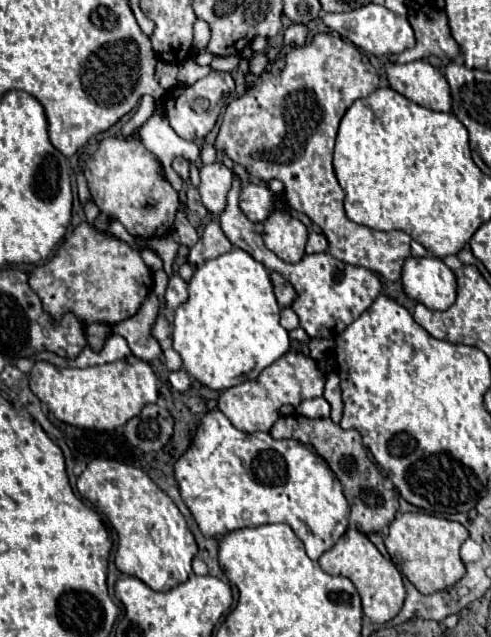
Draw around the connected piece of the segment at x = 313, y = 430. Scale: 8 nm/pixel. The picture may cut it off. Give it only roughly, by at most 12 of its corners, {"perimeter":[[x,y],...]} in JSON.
{"perimeter":[[279,417],[273,439],[311,445],[351,501],[349,527],[387,527],[397,495],[355,429]]}

